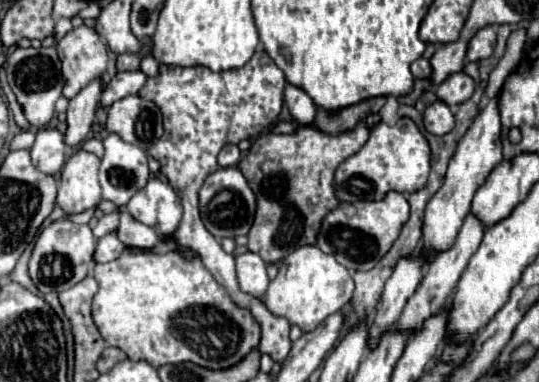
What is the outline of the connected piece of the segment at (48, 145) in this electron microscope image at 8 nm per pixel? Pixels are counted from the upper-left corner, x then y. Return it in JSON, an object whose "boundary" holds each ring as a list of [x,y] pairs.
{"boundary":[[[41,130],[31,148],[31,162],[43,174],[59,174],[65,164],[65,150],[67,146],[63,144],[63,134],[59,130]]]}

